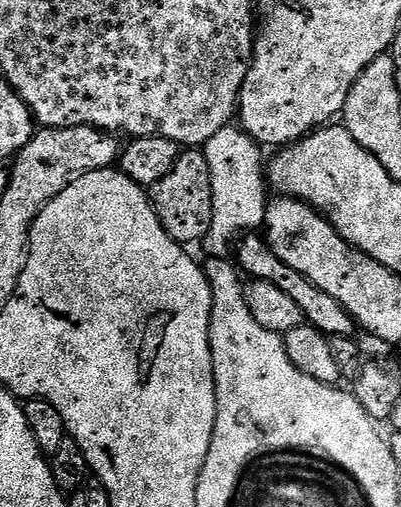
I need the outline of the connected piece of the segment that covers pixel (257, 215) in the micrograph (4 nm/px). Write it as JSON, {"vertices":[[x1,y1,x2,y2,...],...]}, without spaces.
{"vertices":[[233,124,224,126,204,147,208,167,212,175,212,185,214,191,214,215,212,217,212,227,208,231,204,242,204,248,210,257,229,258,232,253,232,246,243,235,251,231,258,231,266,224,266,206,268,204,268,177,264,172,264,161,262,165,263,146,259,145,254,138,247,135,246,130,241,127,235,127]]}

